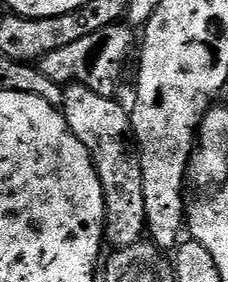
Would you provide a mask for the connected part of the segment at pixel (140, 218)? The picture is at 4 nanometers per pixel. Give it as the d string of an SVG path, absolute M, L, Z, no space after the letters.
M69 84L63 89L64 102L62 111L64 121L70 126L74 138L86 146L94 166L98 170L98 178L102 182L106 214L104 215L104 238L113 249L125 248L131 244L139 244L145 239L148 223L146 222L146 198L142 195L142 166L139 155L134 147L132 136L132 122L127 107L119 104L119 99L102 94L94 94L81 84Z

